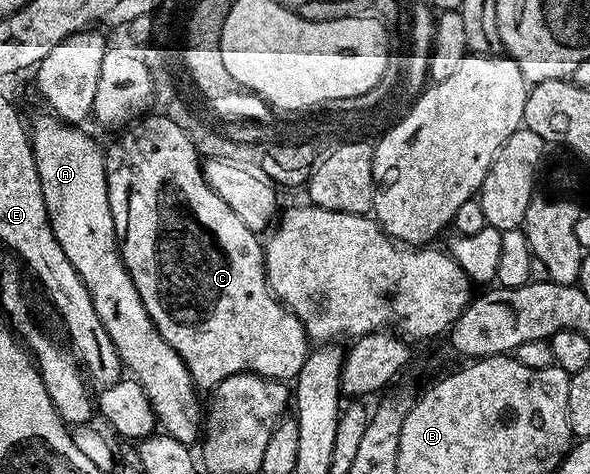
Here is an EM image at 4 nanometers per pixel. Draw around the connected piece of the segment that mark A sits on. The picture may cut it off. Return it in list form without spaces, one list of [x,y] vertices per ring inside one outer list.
[[[54,115],[39,117],[29,129],[31,150],[39,168],[41,179],[41,195],[45,195],[45,207],[49,215],[49,223],[53,227],[53,235],[57,235],[57,243],[61,243],[61,251],[65,251],[69,263],[81,275],[89,295],[93,299],[93,307],[97,307],[97,315],[101,315],[101,323],[105,323],[105,331],[113,339],[113,347],[121,355],[124,366],[129,370],[130,376],[138,381],[140,387],[147,393],[148,399],[155,412],[162,432],[168,433],[173,439],[181,443],[194,446],[201,437],[201,422],[205,413],[199,409],[197,386],[191,380],[185,363],[161,339],[153,319],[145,311],[141,299],[137,297],[137,287],[133,279],[127,274],[123,266],[123,257],[116,248],[115,228],[113,227],[113,211],[109,211],[109,195],[107,194],[107,158],[104,146],[99,146],[87,133],[82,133],[82,128],[71,123],[64,123]]]

